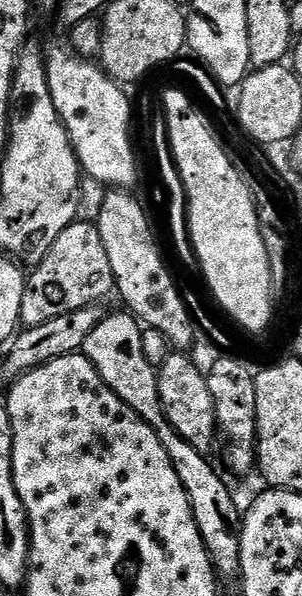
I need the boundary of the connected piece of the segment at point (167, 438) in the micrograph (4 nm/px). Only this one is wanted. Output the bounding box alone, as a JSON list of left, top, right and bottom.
[82,312,241,578]

